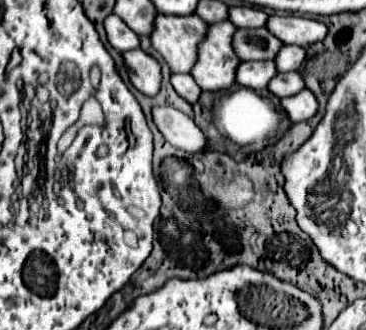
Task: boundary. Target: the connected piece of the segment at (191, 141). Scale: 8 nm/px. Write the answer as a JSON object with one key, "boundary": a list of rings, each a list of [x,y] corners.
{"boundary":[[[157,106],[153,108],[153,120],[171,146],[185,150],[187,154],[207,152],[207,138],[203,136],[201,128],[181,110],[171,106]]]}

